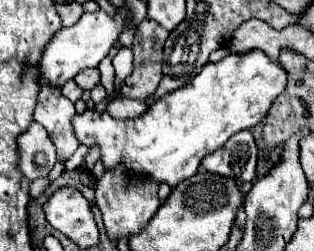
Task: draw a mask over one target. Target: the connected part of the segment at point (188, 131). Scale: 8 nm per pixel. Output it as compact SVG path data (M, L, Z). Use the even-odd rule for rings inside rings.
M248 51L244 55L228 55L218 63L208 63L186 87L180 87L178 91L156 99L140 117L114 119L108 111L100 113L96 109L86 109L74 115L72 127L76 139L82 145L100 147L100 161L106 171L120 167L130 179L142 177L156 183L168 183L174 189L184 179L190 179L198 171L202 159L222 147L236 131L258 125L266 117L272 101L284 91L284 87L286 71L278 63L270 61L262 51Z

